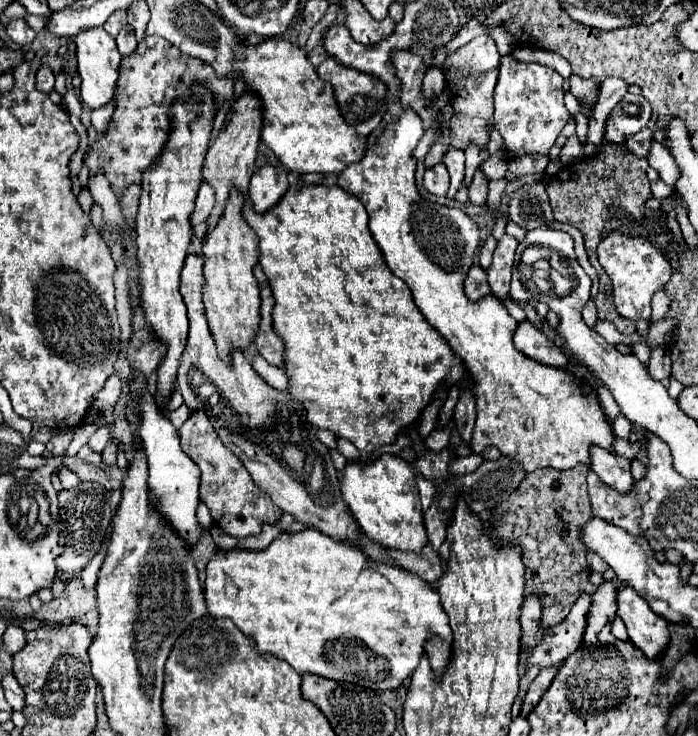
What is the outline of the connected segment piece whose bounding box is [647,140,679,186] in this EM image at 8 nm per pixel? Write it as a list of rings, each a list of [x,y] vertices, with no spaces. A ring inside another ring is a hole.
[[[651,140],[651,148],[649,148],[649,154],[647,154],[647,160],[649,160],[649,166],[659,172],[663,182],[667,182],[669,186],[675,184],[675,174],[679,174],[679,170],[675,170],[675,160],[671,158],[667,146],[663,146],[657,140]]]

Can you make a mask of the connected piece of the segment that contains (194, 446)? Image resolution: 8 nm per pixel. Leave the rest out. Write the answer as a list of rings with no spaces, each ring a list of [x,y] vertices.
[[[193,412],[189,420],[181,426],[181,448],[183,452],[201,468],[203,486],[201,486],[201,502],[207,504],[211,516],[219,528],[229,532],[235,538],[243,538],[249,534],[259,534],[261,524],[275,524],[283,514],[269,498],[255,486],[243,462],[221,442],[219,434],[213,430],[207,414]]]

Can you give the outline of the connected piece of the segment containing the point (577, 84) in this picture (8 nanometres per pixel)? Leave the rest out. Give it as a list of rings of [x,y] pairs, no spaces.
[[[571,74],[571,94],[585,104],[587,114],[593,114],[593,108],[599,100],[599,88],[601,88],[601,84],[597,80],[593,80],[593,78],[585,80],[577,74]]]

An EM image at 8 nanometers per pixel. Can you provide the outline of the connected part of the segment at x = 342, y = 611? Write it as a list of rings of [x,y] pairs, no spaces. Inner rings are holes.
[[[305,528],[301,532],[289,534],[289,532],[281,532],[265,550],[215,550],[209,564],[207,564],[207,580],[205,580],[205,602],[207,602],[207,610],[209,616],[213,618],[229,618],[237,628],[241,628],[245,634],[253,636],[257,642],[257,650],[261,654],[275,654],[277,658],[289,662],[295,672],[299,674],[317,674],[323,678],[331,678],[337,682],[353,682],[371,690],[389,690],[389,688],[399,688],[417,668],[419,658],[425,654],[429,654],[431,658],[431,666],[435,670],[437,676],[443,674],[447,660],[449,660],[449,648],[451,648],[451,628],[449,628],[449,618],[439,602],[439,594],[421,578],[417,578],[415,574],[397,568],[397,566],[389,566],[389,564],[379,564],[371,558],[367,558],[359,548],[353,548],[345,542],[335,542],[329,536],[321,534],[315,528]]]

